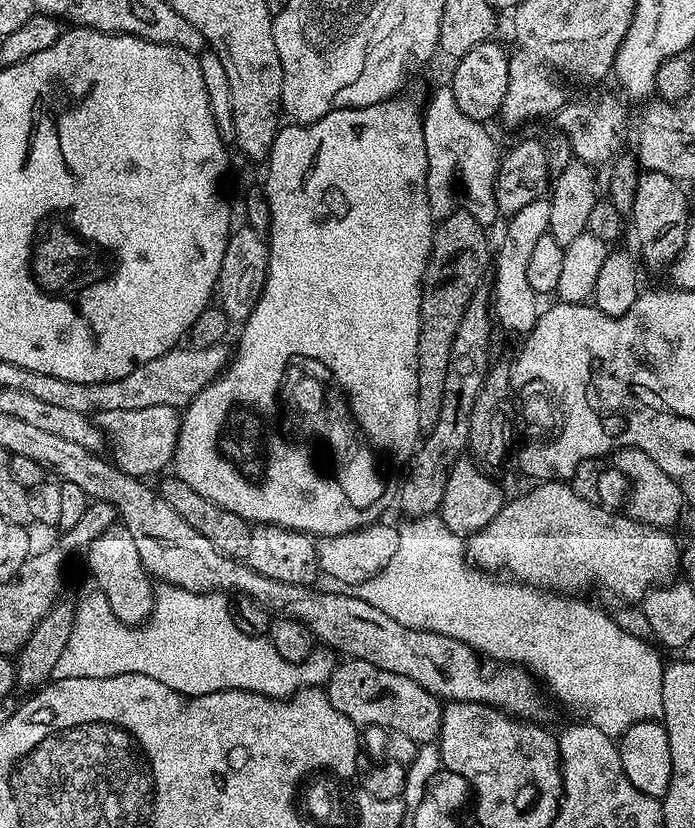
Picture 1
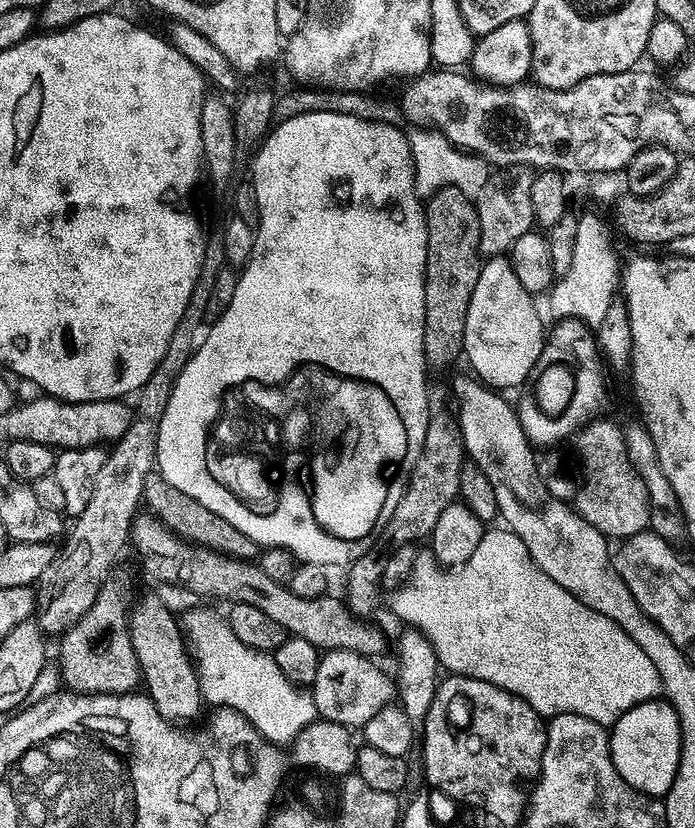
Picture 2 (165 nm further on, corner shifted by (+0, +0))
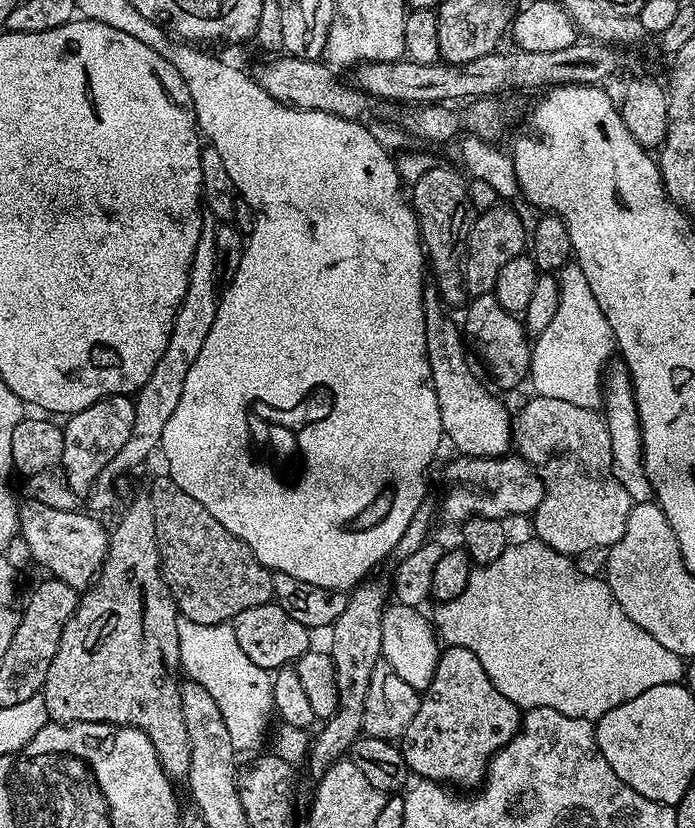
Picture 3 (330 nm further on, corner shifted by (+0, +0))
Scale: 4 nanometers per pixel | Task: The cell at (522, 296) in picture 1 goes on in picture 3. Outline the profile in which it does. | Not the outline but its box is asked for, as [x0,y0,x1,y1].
[462,295,532,388]

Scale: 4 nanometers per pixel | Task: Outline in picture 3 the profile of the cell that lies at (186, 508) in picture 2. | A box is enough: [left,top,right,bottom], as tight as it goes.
[146,474,272,624]

